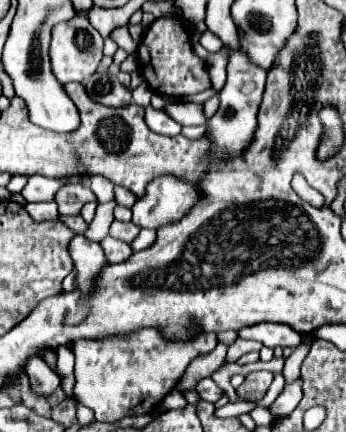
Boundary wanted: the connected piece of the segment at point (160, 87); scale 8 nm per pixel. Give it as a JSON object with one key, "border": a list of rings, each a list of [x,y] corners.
{"border":[[[176,17],[156,19],[138,47],[138,67],[154,93],[166,97],[188,97],[212,87],[204,61],[192,51],[190,35]]]}

